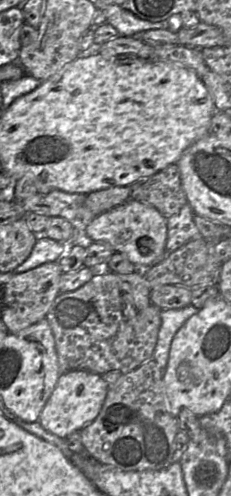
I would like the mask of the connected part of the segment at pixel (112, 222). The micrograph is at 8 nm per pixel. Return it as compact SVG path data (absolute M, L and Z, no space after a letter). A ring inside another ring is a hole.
M131 197L122 205L97 215L84 231L93 242L108 243L115 252L125 254L137 267L151 267L167 255L167 217L149 204Z

